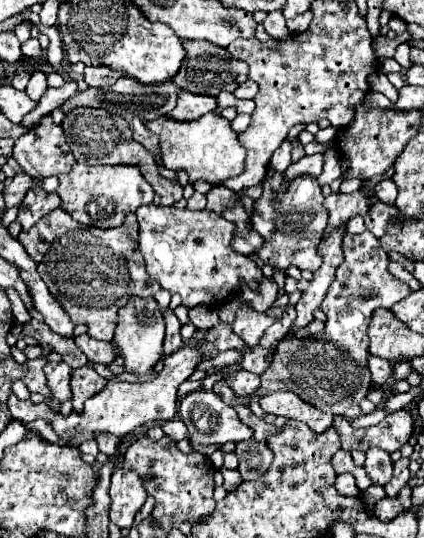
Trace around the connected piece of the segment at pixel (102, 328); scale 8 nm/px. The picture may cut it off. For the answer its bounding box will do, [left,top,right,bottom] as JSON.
[20,210,162,340]

